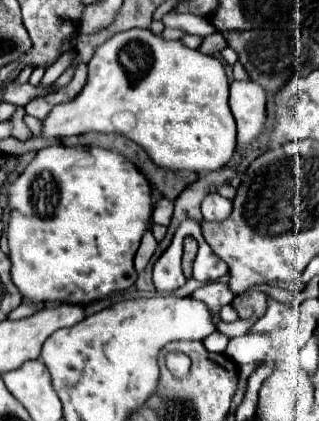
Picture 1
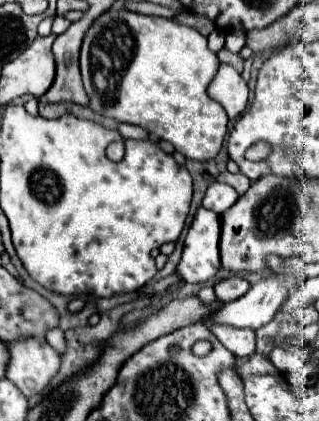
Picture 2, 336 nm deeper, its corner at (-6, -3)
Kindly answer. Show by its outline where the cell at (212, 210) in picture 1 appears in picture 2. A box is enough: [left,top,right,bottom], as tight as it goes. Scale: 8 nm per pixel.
[203,181,239,215]

